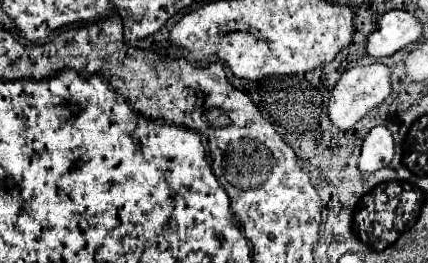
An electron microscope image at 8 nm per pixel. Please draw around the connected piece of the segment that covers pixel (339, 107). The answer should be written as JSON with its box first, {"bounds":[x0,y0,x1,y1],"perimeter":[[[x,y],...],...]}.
{"bounds":[328,63,392,129],"perimeter":[[[372,63],[372,65],[364,65],[364,67],[354,67],[350,71],[346,71],[340,81],[336,83],[332,95],[330,95],[330,103],[328,103],[328,115],[330,121],[338,127],[338,129],[350,129],[354,127],[370,109],[374,109],[376,105],[380,105],[382,101],[388,99],[392,91],[392,71],[388,65],[384,63]]]}

